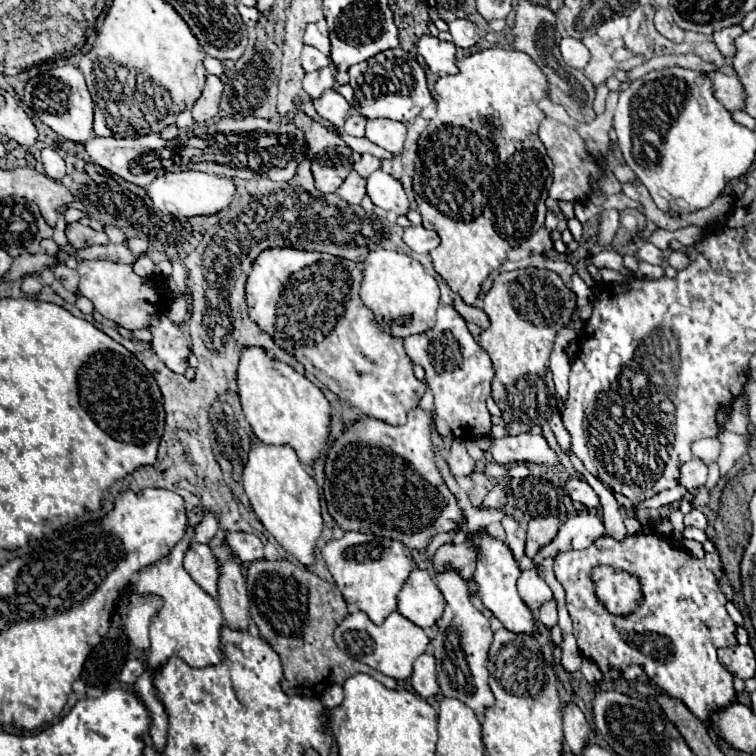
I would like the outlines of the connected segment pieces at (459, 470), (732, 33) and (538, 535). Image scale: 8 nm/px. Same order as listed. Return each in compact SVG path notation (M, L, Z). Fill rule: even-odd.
M454 440L452 448L450 448L450 458L448 458L448 466L450 472L460 478L460 476L470 476L474 472L474 460L470 458L470 454L466 452L466 446L462 440Z
M736 24L736 26L728 26L728 28L722 28L722 30L714 32L712 38L714 38L716 46L720 48L720 52L722 52L726 58L732 58L734 52L736 52L736 48L734 48L734 40L736 40L736 36L740 36L742 32L744 32L742 26Z
M556 516L532 518L528 522L528 532L526 532L526 556L532 558L540 546L548 544L548 540L556 536L558 528L560 528L560 520Z

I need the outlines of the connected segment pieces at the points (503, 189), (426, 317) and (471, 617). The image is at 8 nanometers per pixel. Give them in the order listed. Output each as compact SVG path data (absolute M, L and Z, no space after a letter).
M480 50L456 60L456 66L460 70L458 74L442 76L434 84L436 118L420 136L412 190L416 194L414 200L422 216L422 226L440 236L440 246L430 252L434 270L466 304L474 304L480 294L480 284L506 260L506 252L512 250L514 240L528 238L544 226L544 200L552 184L552 162L536 136L536 128L544 118L536 102L546 96L548 84L530 56L516 50Z
M376 248L366 254L362 276L364 280L360 284L360 298L372 312L374 322L392 338L404 340L412 334L422 334L432 328L436 322L436 308L440 304L440 290L436 280L422 268L418 260L412 260L406 254Z
M452 570L436 574L438 588L446 598L446 608L432 634L432 654L436 658L436 674L440 684L440 698L456 698L470 706L478 716L494 704L494 696L488 688L488 648L492 644L492 630L488 620L476 610L468 598L466 582Z

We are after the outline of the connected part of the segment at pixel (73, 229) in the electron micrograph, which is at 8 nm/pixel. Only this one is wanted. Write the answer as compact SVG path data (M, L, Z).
M72 222L66 226L66 236L72 246L84 246L84 244L108 244L108 236L104 232L96 232L90 226L84 226L80 222Z

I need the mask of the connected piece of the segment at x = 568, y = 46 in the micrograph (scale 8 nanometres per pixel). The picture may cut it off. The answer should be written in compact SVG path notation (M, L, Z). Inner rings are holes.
M564 38L560 42L560 52L562 52L562 58L568 66L572 68L578 68L578 70L584 70L586 64L590 62L590 52L588 48L580 42L580 40L572 40L572 38Z

